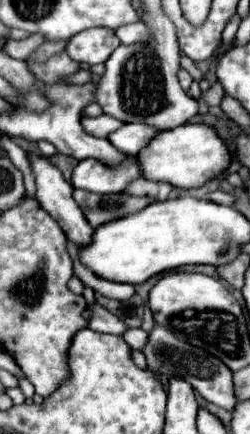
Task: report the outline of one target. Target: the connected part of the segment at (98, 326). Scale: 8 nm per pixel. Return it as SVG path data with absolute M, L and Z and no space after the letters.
M99 304L89 306L91 310L91 318L89 318L89 328L95 332L103 332L103 334L125 334L127 332L127 324L123 320L119 320L115 314L111 314L109 310L105 310Z

